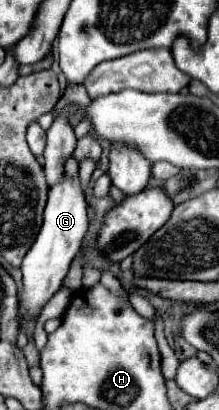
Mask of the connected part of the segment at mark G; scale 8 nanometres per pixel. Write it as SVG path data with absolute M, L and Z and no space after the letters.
M64 174L62 182L58 182L58 186L52 186L48 192L48 204L44 210L42 228L38 232L36 242L22 260L22 276L24 276L24 292L20 298L22 312L30 310L32 314L40 314L42 306L60 290L86 230L88 230L88 212L86 212L84 192L80 186L80 176Z

